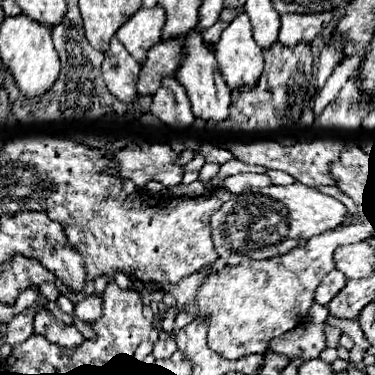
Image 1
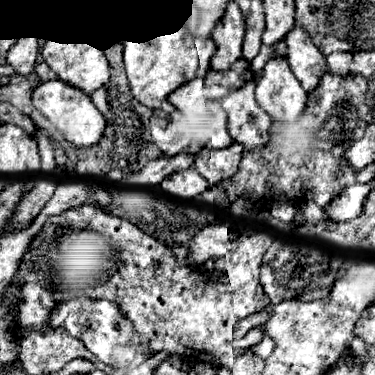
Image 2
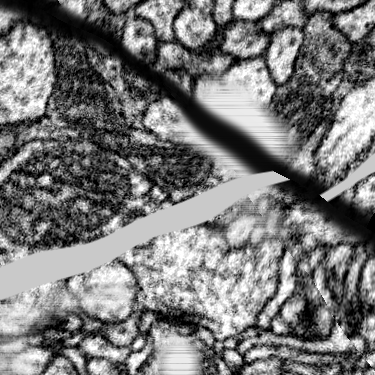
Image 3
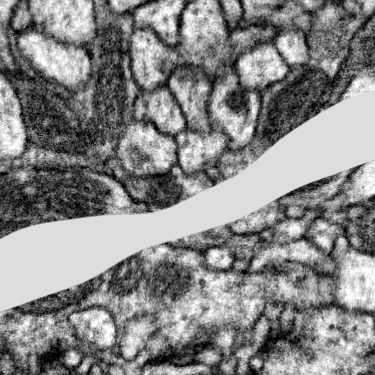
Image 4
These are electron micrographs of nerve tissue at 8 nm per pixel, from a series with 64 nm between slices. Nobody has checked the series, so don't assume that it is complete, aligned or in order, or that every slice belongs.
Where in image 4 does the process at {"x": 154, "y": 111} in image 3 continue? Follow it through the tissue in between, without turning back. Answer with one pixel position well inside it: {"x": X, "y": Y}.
{"x": 143, "y": 152}

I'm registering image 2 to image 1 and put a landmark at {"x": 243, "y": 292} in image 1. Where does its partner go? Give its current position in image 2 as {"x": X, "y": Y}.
{"x": 294, "y": 329}

